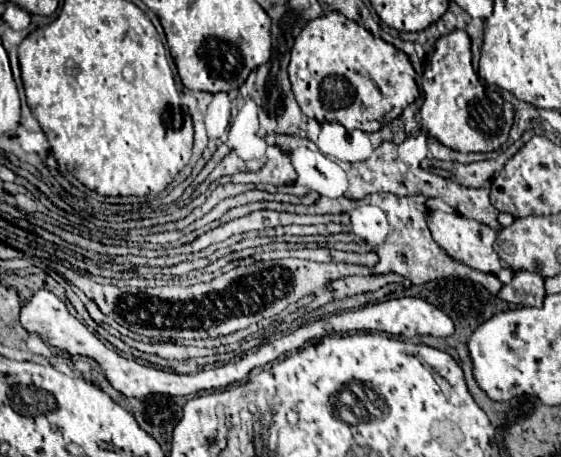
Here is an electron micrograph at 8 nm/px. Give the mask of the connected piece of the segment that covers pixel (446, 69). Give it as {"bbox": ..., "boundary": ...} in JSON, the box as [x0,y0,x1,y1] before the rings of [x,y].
{"bbox":[419,30,513,152],"boundary":[[[465,30],[441,36],[425,56],[423,92],[425,100],[419,110],[419,124],[447,148],[457,152],[491,152],[507,142],[513,124],[513,106],[499,92],[491,94],[475,74],[471,66],[471,40]]]}

